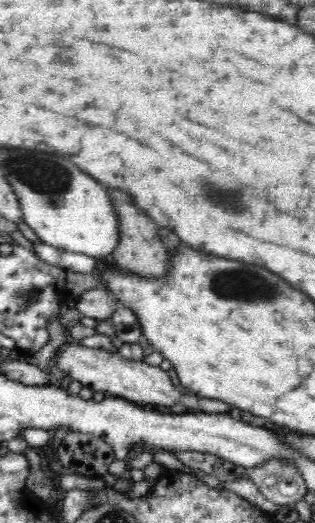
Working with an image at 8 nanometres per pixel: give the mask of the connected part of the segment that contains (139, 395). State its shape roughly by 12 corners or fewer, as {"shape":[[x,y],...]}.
{"shape":[[64,342],[56,369],[94,392],[216,410],[180,394],[160,366]]}

